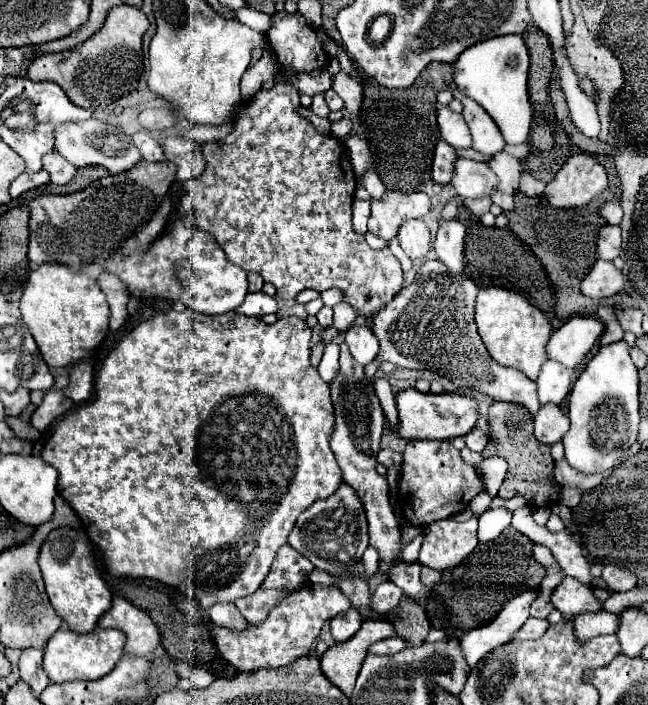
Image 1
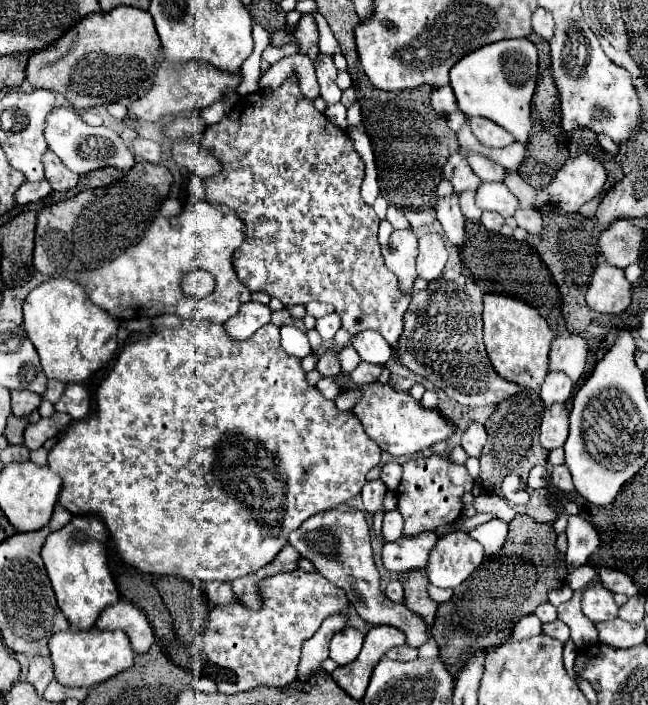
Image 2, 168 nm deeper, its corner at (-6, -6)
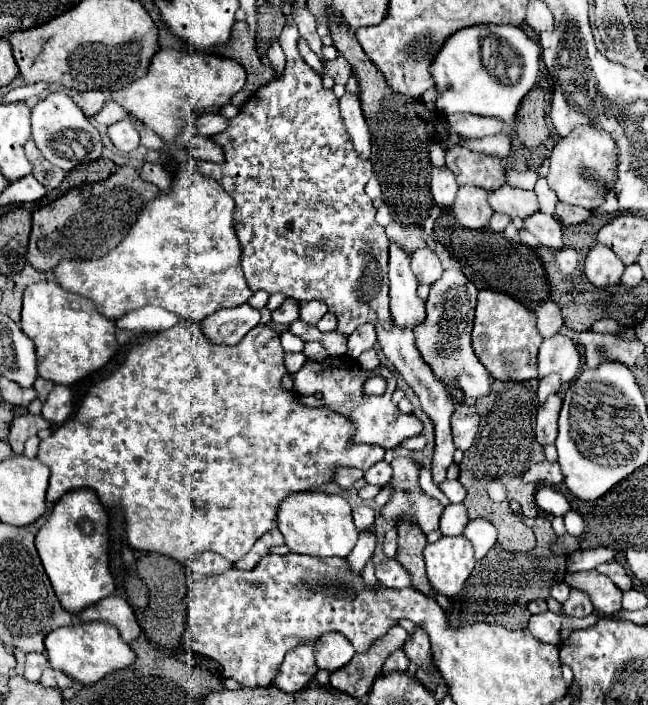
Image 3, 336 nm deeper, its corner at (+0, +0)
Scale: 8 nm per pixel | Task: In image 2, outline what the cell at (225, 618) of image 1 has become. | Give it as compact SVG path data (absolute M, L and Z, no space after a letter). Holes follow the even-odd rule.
M209 582L207 584L207 596L215 606L235 602L233 592L231 592L231 584L227 584L227 582Z

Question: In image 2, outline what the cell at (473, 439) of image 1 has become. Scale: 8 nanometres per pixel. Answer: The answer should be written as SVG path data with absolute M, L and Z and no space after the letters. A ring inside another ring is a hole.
M471 424L467 428L467 432L463 434L461 438L461 446L463 450L469 454L469 456L475 456L479 458L481 456L481 450L485 446L485 440L487 440L487 434L485 434L485 428L481 424Z

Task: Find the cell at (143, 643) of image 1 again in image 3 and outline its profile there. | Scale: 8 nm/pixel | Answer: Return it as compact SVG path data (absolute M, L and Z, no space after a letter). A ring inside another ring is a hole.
M107 596L103 600L99 600L97 604L87 606L85 610L81 610L77 614L77 618L81 622L93 622L93 620L109 622L119 630L119 634L125 642L133 642L141 634L141 628L133 616L131 606L121 596Z

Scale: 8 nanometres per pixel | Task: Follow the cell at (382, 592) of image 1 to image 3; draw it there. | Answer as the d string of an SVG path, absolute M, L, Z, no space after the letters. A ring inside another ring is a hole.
M389 558L389 560L381 562L381 564L377 564L375 576L377 576L377 580L381 584L391 586L391 588L405 588L405 586L411 584L409 572L395 558Z

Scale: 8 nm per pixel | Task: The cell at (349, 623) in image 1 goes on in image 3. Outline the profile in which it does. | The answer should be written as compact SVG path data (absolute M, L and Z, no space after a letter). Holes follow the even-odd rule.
M329 632L315 642L315 664L319 670L335 672L343 668L353 656L355 650L351 642L347 642L347 638L337 632Z

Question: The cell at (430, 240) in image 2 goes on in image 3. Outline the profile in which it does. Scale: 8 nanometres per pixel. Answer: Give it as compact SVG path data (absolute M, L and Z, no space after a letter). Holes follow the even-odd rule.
M419 248L413 258L411 258L411 270L417 278L419 284L435 284L435 280L439 280L443 268L439 258L435 256L435 252L431 248Z

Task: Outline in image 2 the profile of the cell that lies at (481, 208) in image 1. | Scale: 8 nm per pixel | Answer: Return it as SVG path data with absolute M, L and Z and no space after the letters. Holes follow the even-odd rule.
M483 212L483 216L481 216L481 224L487 228L487 230L491 230L491 232L499 232L499 228L503 226L503 216L501 214L497 214L497 212Z

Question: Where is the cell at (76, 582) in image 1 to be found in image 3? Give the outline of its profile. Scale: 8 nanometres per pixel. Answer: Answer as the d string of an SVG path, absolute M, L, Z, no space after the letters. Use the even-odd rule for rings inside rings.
M91 488L71 490L63 494L41 530L37 532L35 546L53 584L53 590L71 614L99 602L103 596L113 594L115 580L109 572L109 532L107 512Z

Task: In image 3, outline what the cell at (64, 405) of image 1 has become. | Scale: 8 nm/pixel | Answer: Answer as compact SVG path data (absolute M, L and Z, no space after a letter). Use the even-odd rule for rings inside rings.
M25 414L19 416L11 422L11 430L9 430L9 444L13 448L13 454L23 454L23 444L29 436L35 436L39 430L49 428L51 424L43 418L43 416L33 416L33 414Z

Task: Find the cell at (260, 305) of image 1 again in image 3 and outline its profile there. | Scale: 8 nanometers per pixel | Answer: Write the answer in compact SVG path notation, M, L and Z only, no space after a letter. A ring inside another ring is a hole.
M249 304L219 310L205 320L201 320L201 330L209 344L219 346L235 346L243 340L243 336L259 324L259 310L251 308Z

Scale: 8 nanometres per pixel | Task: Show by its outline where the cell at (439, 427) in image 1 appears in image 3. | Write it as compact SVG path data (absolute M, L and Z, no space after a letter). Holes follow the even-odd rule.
M337 356L337 358L325 358L323 362L311 362L307 360L303 368L293 374L293 392L301 396L311 396L311 394L321 394L323 396L323 406L327 406L333 412L339 412L347 416L355 424L355 436L351 442L367 442L367 444L379 444L383 448L395 448L399 446L405 438L417 436L423 430L423 424L419 422L417 416L413 414L401 414L397 406L391 402L391 394L395 390L397 382L391 370L385 366L379 366L371 372L365 372L357 366L355 360L347 356ZM369 376L383 376L387 382L387 390L383 396L367 396L363 394L363 384Z

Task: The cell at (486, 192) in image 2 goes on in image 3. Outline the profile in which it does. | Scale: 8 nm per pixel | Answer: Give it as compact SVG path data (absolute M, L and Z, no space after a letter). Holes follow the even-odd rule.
M509 184L495 190L489 196L489 204L493 206L495 212L503 212L513 218L527 218L539 212L539 202L537 202L535 192L527 192Z

